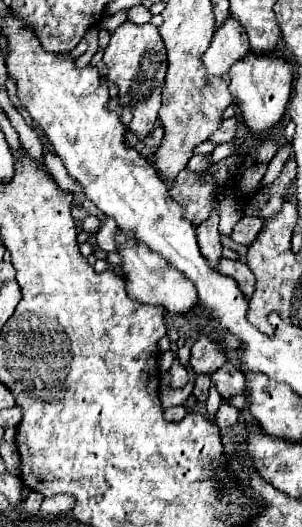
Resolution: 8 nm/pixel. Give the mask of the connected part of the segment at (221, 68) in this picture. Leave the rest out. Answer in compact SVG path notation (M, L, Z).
M232 16L214 32L214 38L210 42L210 48L202 56L202 62L206 66L208 76L224 76L230 72L232 64L246 56L250 50L248 38Z

